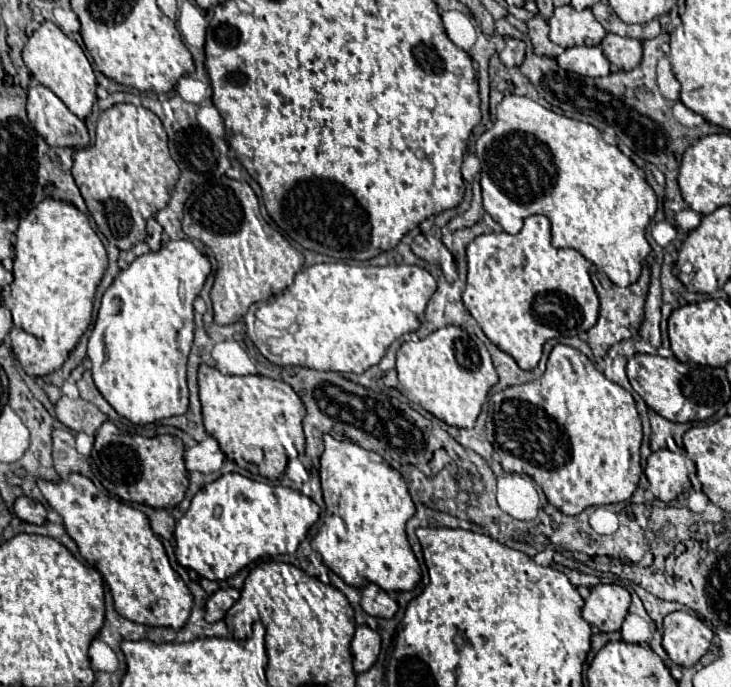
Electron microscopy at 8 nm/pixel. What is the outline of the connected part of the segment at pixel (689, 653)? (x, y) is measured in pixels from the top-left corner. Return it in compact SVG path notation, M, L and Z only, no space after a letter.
M676 611L664 617L662 647L668 657L682 667L696 665L700 657L706 655L712 637L712 629L696 613Z

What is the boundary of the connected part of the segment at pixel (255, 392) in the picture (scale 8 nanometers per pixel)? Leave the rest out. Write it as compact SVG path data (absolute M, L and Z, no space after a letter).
M210 365L198 369L198 385L204 427L220 443L226 457L252 473L278 481L288 460L299 456L298 446L301 446L301 452L304 451L302 420L306 407L296 391L284 381L262 375L222 375Z

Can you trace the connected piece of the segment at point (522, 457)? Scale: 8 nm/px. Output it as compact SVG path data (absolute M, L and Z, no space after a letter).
M558 343L552 349L546 373L538 381L506 387L490 397L486 435L504 471L530 475L542 487L548 503L564 515L578 515L588 507L628 501L638 487L642 473L642 423L634 397L624 387L606 379L582 351L570 345Z

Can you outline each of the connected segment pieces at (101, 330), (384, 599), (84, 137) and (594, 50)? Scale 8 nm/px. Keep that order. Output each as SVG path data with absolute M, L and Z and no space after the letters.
M166 241L162 243L160 251L156 253L146 253L146 255L140 255L136 257L128 269L120 271L120 275L114 279L114 283L110 285L110 289L104 293L104 299L114 299L114 303L104 303L104 307L98 311L98 317L96 317L96 323L94 323L94 329L92 329L92 335L88 339L88 359L92 363L92 379L98 387L98 391L102 391L102 397L116 409L118 415L130 419L132 423L136 425L146 425L146 423L154 423L154 421L162 421L166 417L172 417L172 415L184 415L188 411L188 385L186 385L186 363L188 363L188 355L190 355L190 347L192 347L192 341L194 341L194 299L198 297L198 293L202 291L204 287L204 281L208 277L208 273L212 271L212 265L208 261L208 257L204 257L190 241Z
M370 583L362 589L360 605L368 615L384 617L384 619L394 617L394 613L398 611L398 603L394 599L390 599L390 595L374 583Z
M34 85L28 91L28 119L50 147L86 147L90 137L78 119L48 87Z
M570 47L556 61L562 69L586 77L606 77L610 73L610 63L600 47Z

